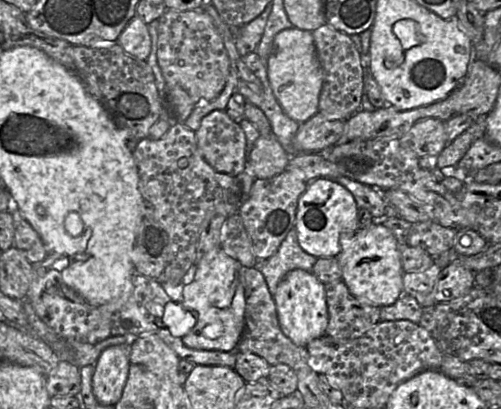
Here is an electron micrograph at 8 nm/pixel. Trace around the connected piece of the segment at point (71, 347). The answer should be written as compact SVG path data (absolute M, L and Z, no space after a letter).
M24 298L22 302L28 321L36 330L36 336L46 342L61 361L68 361L79 368L97 361L107 347L127 341L123 335L111 336L97 343L63 338L39 317L28 299Z

